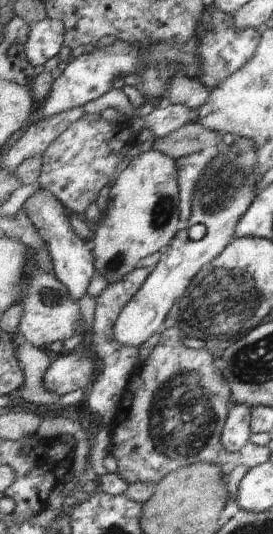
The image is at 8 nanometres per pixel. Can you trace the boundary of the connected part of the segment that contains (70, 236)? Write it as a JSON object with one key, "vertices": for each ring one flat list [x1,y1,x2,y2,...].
{"vertices":[[40,188,34,195,28,198,24,208,32,225,37,229,43,241,46,242,53,261,55,276,65,283,71,296,76,301,80,301,80,297,84,297,84,293,88,291,92,275,97,270,95,268,96,258,91,248,92,246,86,244,78,235,78,232,73,230,67,206,50,190]]}

